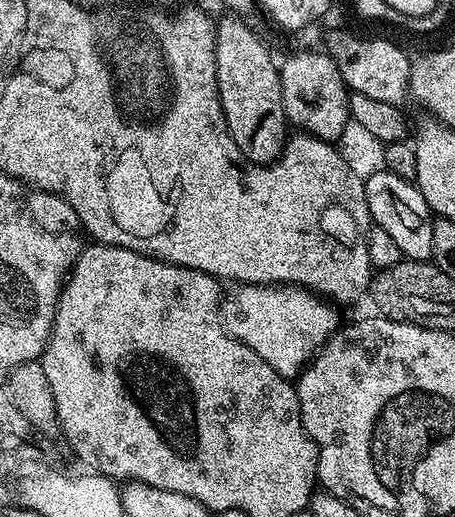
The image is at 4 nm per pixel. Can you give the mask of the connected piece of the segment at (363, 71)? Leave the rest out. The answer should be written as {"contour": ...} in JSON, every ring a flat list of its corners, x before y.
{"contour":[[353,31,350,32,330,32,326,36,325,51,334,59,340,74,344,78,347,89,350,92,368,94,368,98,376,98,380,102,401,105,402,99,407,99,408,85,410,83,411,57,406,57,406,52,402,48,393,48,389,39,382,41,368,41,361,43,358,36]]}

